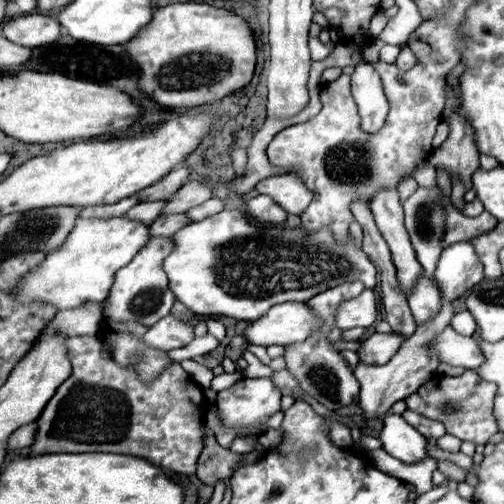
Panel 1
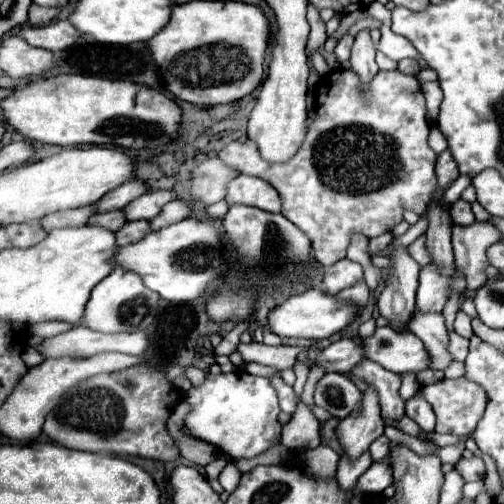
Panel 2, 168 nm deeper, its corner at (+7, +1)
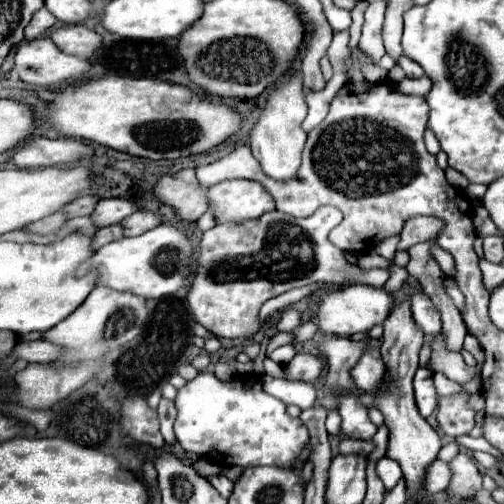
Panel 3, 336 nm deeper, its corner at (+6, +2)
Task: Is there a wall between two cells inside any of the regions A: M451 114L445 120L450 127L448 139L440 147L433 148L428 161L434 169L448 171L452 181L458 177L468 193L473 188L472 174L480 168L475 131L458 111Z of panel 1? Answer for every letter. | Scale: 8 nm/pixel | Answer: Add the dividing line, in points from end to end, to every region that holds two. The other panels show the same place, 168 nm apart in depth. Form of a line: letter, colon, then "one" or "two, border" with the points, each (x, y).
A: one

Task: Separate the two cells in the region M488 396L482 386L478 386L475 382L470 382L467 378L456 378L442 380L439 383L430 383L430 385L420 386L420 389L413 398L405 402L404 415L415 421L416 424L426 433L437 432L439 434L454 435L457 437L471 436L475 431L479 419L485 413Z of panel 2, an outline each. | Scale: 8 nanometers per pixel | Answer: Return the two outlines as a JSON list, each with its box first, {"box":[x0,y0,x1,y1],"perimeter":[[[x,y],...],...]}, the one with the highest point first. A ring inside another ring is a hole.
[{"box":[418,378,488,437],"perimeter":[[[467,378],[442,380],[439,383],[420,386],[418,393],[431,405],[436,416],[435,432],[439,434],[454,435],[457,437],[471,436],[475,431],[479,419],[485,413],[488,396],[482,386],[470,382]]]},{"box":[404,393,436,433],"perimeter":[[[421,393],[415,394],[413,398],[405,402],[404,415],[415,421],[426,433],[433,432],[436,428],[436,416],[433,409]]]}]

